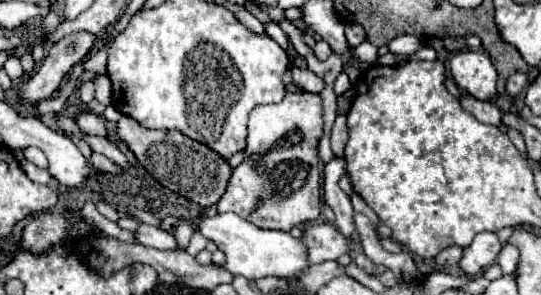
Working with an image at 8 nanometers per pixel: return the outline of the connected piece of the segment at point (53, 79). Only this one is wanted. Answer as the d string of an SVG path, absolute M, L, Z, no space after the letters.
M73 33L61 39L57 45L51 45L47 57L41 67L23 83L19 91L19 99L37 105L43 99L49 99L61 85L61 81L69 75L71 67L77 65L93 47L95 35L91 33Z

